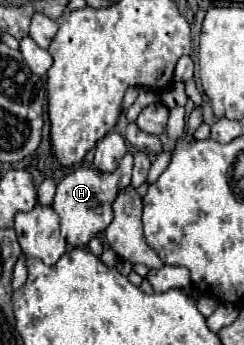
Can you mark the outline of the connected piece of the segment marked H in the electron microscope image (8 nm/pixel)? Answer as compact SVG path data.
M125 154L123 160L119 162L119 168L111 174L99 172L95 168L79 168L57 184L53 210L59 214L63 236L71 246L75 246L75 248L85 246L93 236L97 236L99 232L105 230L105 224L109 224L109 220L113 220L111 204L113 204L117 192L123 186L129 186L131 170L133 170L133 154Z

